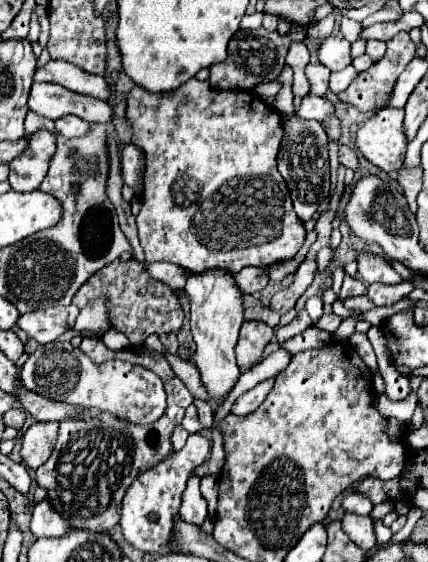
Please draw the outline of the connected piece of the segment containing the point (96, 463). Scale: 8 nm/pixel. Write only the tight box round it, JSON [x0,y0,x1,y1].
[36,338,192,532]

